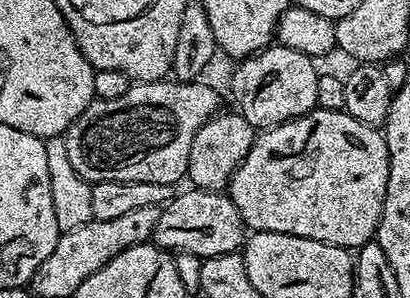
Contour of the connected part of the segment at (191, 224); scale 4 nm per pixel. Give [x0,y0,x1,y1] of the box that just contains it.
[151,190,246,260]

